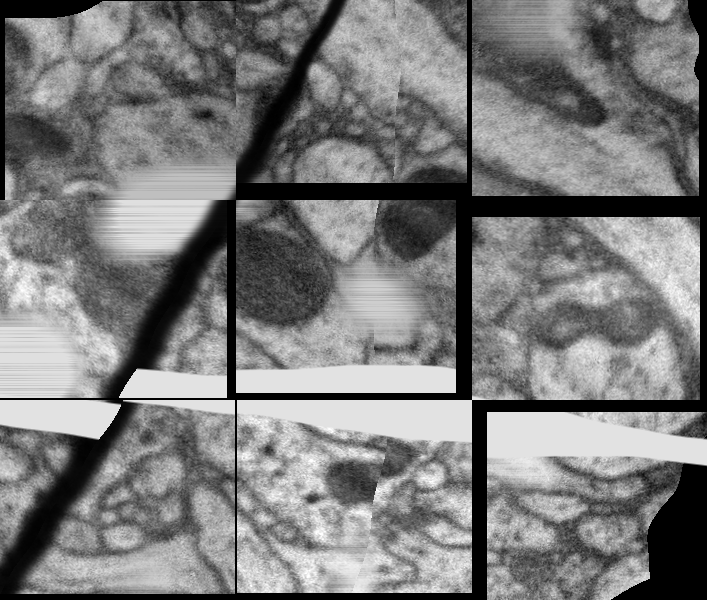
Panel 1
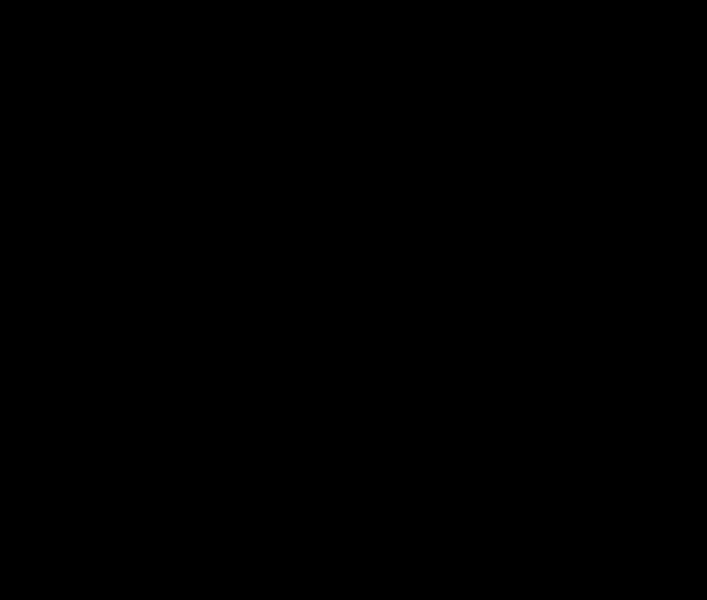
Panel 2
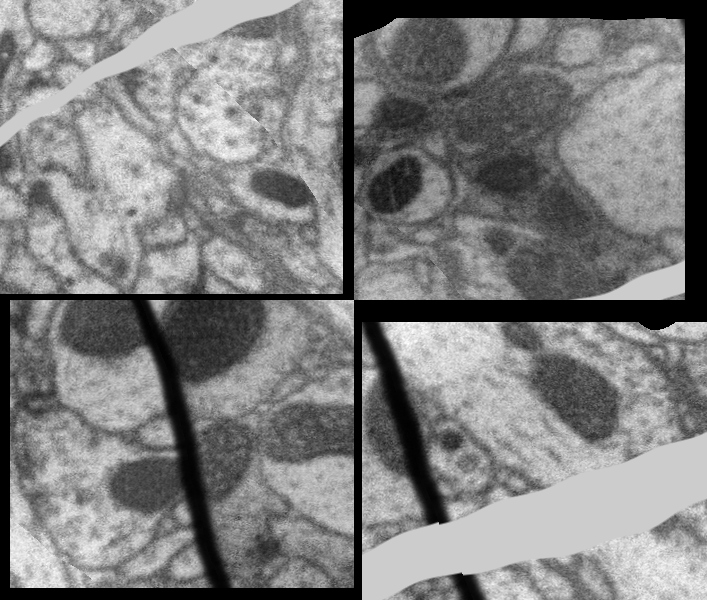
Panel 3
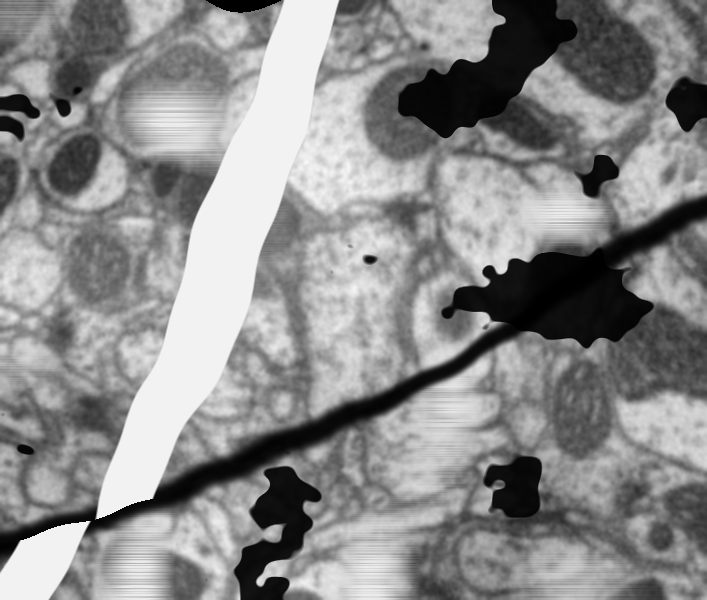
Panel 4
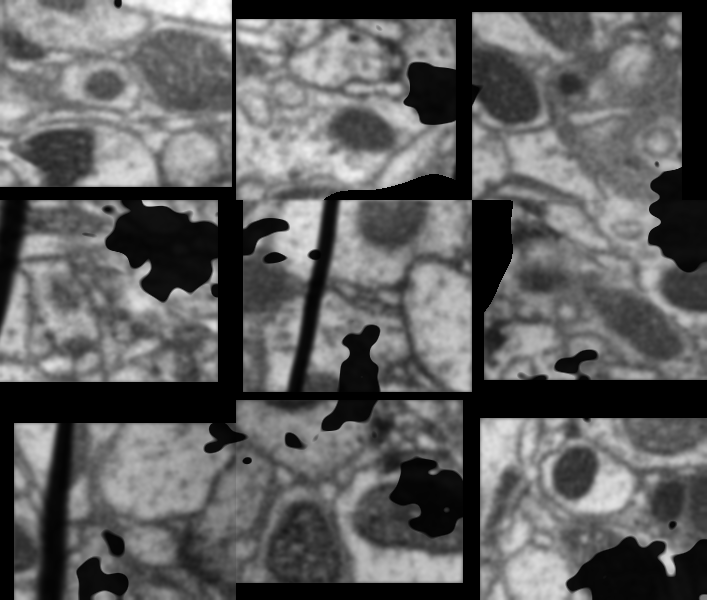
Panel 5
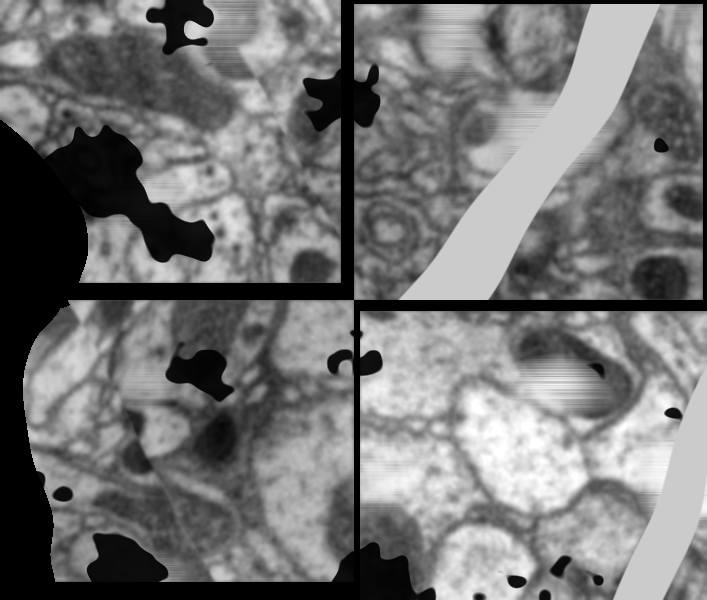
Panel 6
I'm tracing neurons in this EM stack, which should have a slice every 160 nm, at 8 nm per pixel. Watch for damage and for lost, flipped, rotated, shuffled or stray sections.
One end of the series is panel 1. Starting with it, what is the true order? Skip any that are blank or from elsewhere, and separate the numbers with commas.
1, 3, 4, 5, 6

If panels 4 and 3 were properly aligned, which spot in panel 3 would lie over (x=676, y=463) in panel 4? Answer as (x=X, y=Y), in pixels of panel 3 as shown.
(x=322, y=519)

